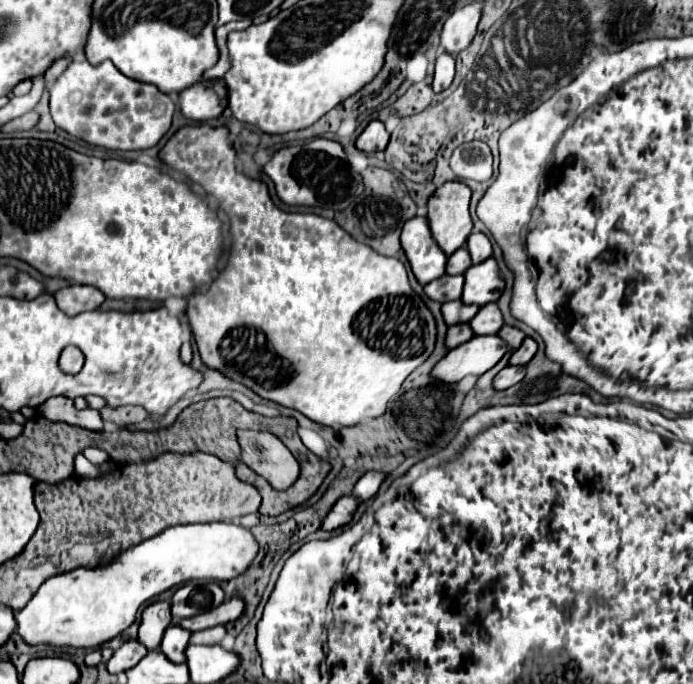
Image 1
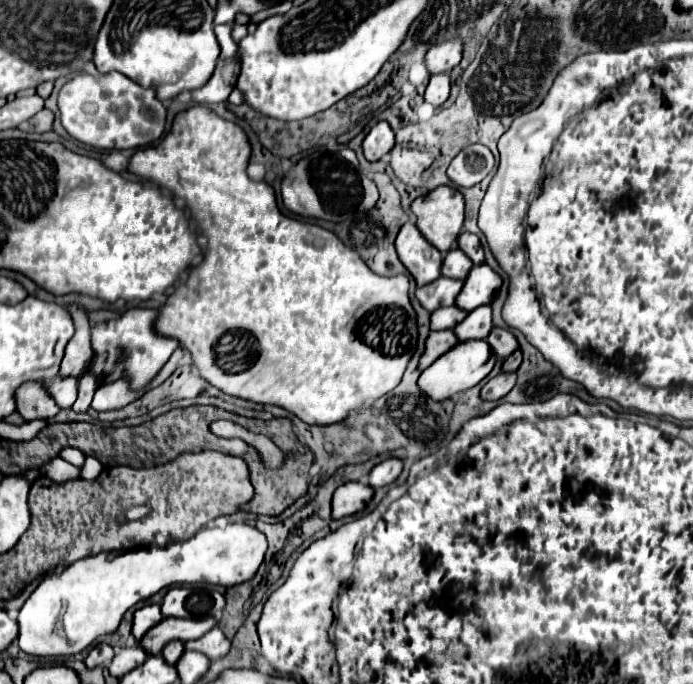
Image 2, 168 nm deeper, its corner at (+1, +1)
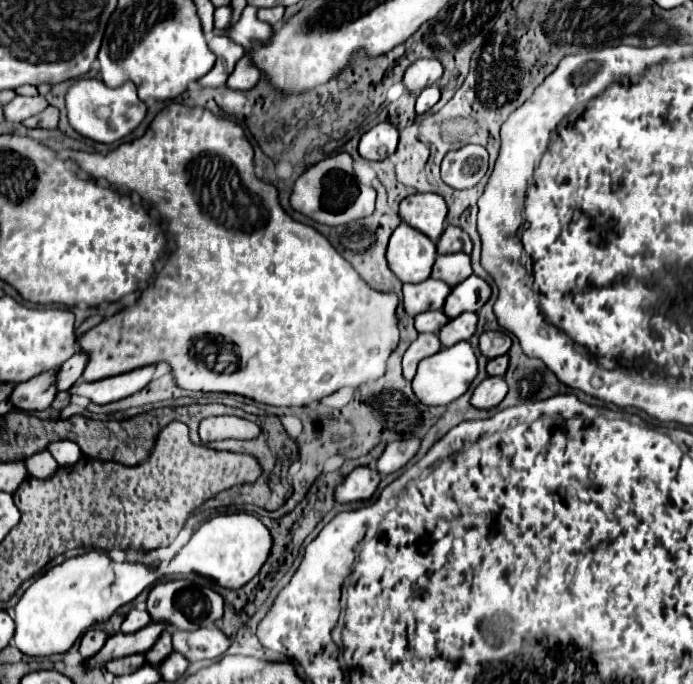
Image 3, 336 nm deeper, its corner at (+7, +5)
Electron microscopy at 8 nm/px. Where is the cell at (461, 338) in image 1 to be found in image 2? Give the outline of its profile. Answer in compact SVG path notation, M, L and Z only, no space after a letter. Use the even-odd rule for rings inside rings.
M440 330L440 332L430 332L426 340L426 350L420 358L420 370L428 368L436 358L440 358L444 352L454 348L458 344L458 338L454 330Z

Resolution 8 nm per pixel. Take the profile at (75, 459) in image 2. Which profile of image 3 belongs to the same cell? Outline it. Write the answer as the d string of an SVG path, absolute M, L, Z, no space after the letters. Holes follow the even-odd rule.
M58 440L48 446L48 452L60 466L72 466L82 458L82 452L76 442L72 440Z

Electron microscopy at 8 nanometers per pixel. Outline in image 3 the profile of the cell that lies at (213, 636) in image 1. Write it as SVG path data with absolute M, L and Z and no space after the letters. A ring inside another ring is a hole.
M198 628L196 632L174 630L172 646L176 652L184 654L188 662L214 660L228 650L230 638L218 628Z

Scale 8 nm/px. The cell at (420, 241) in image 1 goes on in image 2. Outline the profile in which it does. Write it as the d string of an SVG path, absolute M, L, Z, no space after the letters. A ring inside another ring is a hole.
M406 222L396 238L396 252L418 286L440 278L442 254L420 234L414 222Z

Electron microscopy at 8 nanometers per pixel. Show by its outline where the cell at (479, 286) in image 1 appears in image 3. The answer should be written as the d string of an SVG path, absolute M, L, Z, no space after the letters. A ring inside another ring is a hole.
M476 274L452 288L442 312L452 320L464 312L478 312L490 298L490 286Z

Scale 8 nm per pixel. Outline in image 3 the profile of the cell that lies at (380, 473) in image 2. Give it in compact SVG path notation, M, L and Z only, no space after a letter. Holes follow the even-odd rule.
M410 438L410 440L402 440L402 442L392 442L386 446L384 454L380 456L376 470L380 474L390 474L400 470L402 466L406 466L416 452L420 450L420 438Z

